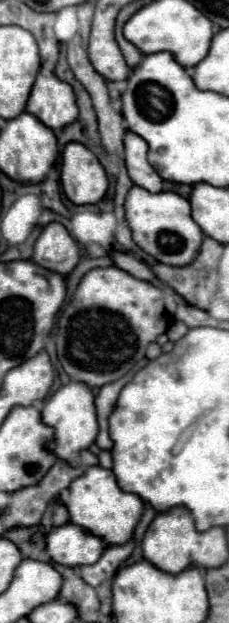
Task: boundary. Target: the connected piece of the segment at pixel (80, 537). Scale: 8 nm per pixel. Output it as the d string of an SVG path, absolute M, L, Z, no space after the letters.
M66 523L50 531L46 551L60 565L90 565L104 553L104 541L90 531L84 531L80 525Z

